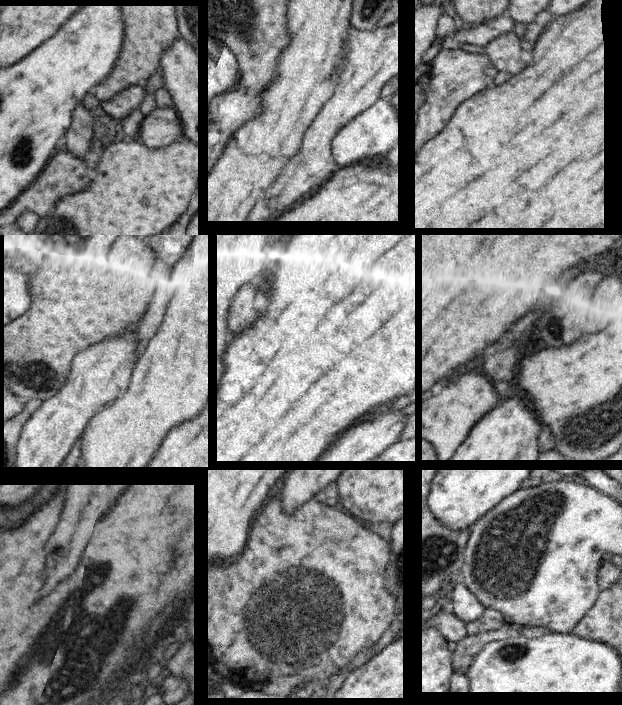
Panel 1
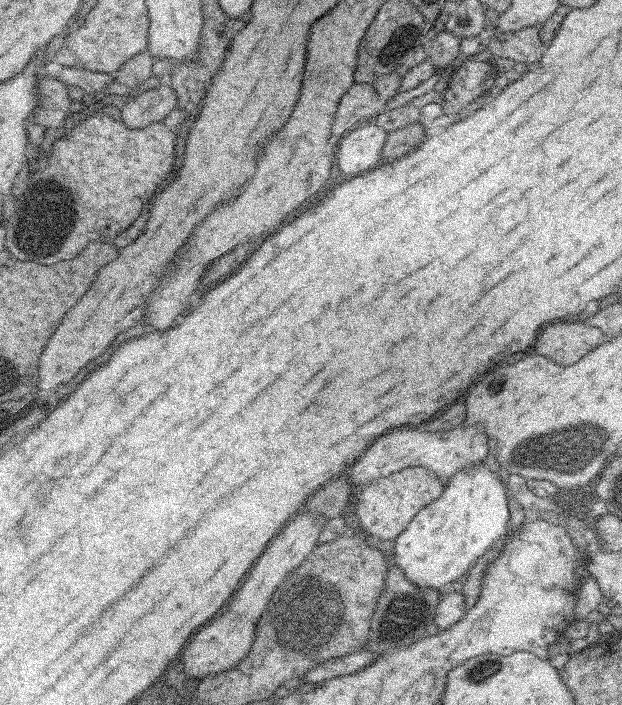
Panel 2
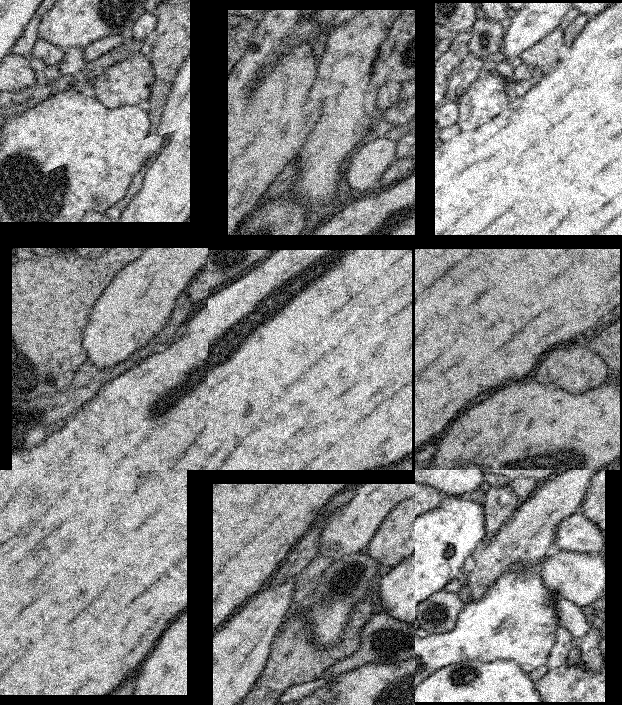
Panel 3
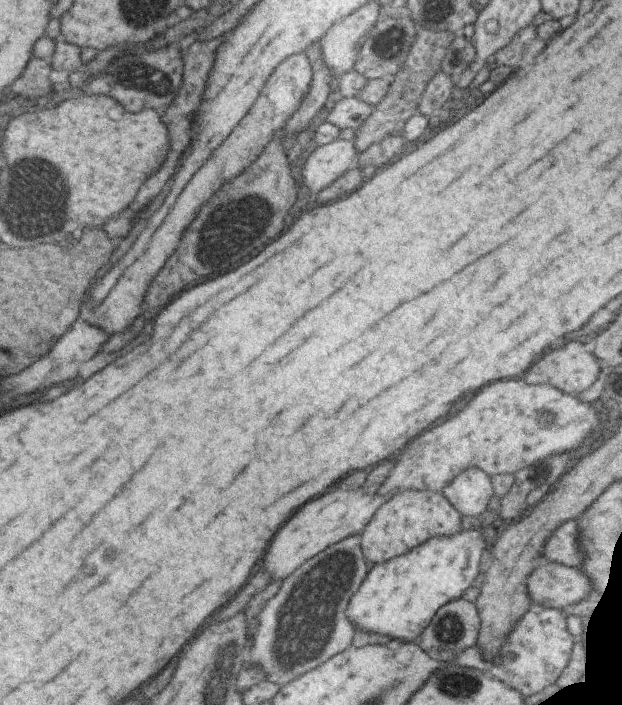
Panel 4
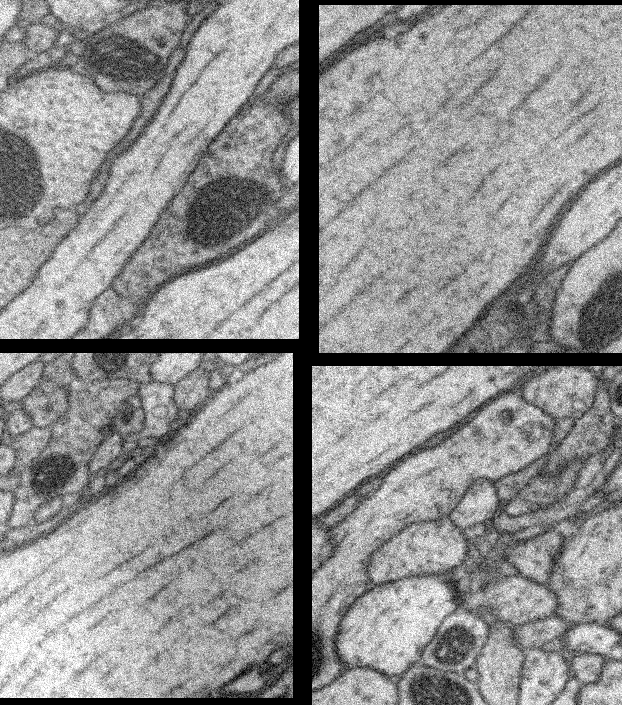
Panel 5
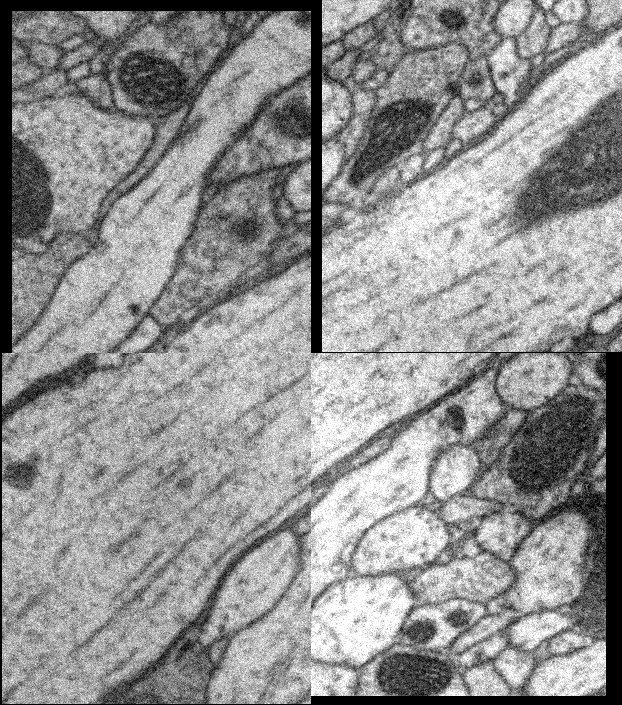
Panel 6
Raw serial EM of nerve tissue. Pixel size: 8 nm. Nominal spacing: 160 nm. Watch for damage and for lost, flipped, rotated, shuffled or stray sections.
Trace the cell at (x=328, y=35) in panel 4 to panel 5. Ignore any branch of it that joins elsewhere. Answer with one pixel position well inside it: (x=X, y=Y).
(x=24, y=381)

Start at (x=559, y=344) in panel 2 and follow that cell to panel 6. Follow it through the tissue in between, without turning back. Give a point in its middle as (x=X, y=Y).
(x=535, y=377)

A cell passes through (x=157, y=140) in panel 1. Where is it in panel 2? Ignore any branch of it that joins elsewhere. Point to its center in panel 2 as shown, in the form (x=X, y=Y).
(x=143, y=108)

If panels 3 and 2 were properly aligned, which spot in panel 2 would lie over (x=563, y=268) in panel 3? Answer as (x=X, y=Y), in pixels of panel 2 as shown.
(x=566, y=250)

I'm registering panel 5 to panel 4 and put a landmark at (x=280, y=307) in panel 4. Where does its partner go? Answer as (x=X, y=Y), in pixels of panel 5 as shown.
(x=268, y=293)

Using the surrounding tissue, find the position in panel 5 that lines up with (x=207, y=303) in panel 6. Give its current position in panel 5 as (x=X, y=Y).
(x=184, y=278)

